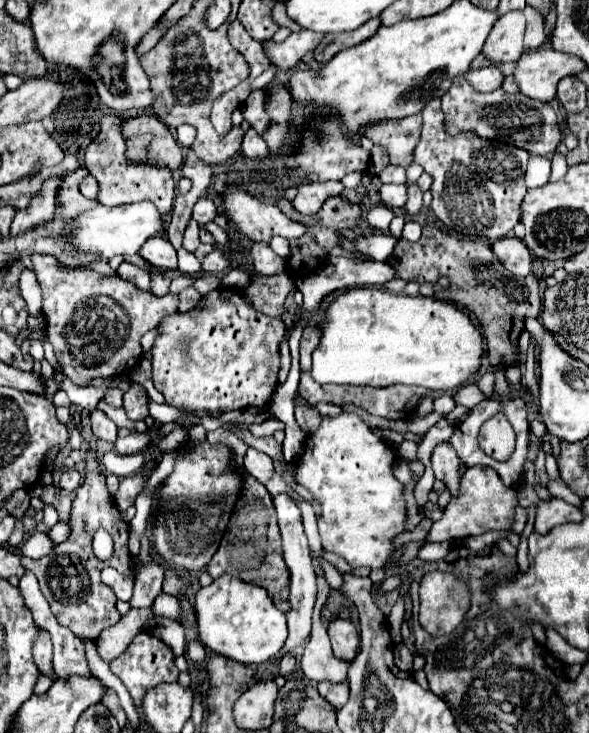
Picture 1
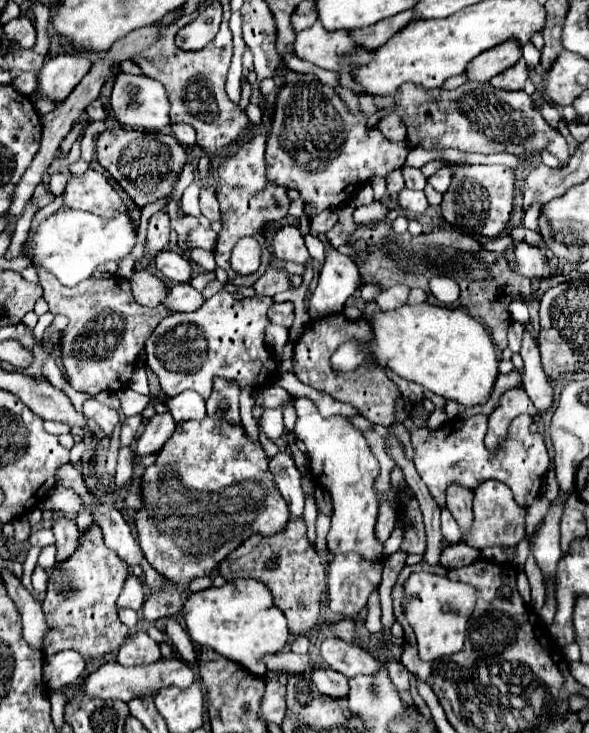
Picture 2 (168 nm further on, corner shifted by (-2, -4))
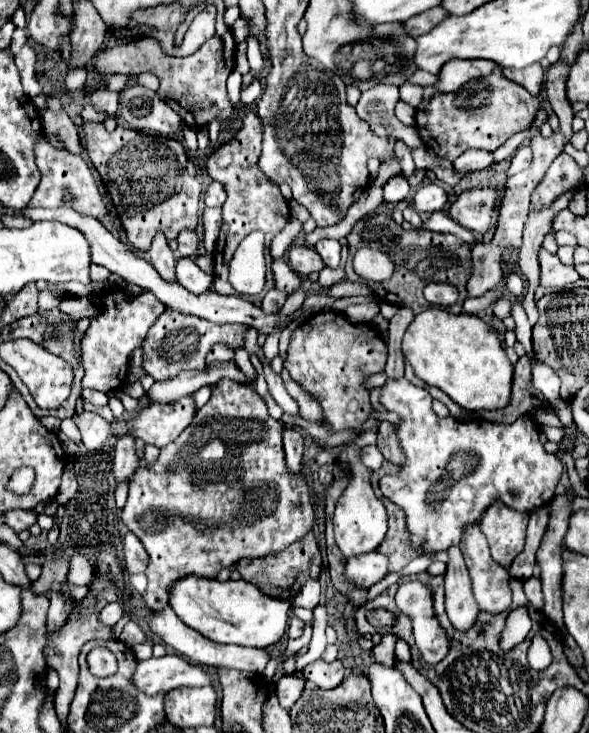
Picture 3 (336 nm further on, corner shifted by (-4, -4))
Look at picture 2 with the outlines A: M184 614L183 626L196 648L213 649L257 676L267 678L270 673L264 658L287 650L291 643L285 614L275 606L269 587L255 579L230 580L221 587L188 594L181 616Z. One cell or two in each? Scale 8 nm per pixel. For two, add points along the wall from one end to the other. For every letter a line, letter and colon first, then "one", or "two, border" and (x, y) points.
A: one

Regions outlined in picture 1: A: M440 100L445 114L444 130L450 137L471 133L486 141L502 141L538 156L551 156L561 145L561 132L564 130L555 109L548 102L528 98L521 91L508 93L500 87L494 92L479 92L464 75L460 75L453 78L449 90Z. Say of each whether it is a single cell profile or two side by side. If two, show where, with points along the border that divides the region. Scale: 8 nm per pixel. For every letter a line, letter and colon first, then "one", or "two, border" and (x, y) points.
A: one

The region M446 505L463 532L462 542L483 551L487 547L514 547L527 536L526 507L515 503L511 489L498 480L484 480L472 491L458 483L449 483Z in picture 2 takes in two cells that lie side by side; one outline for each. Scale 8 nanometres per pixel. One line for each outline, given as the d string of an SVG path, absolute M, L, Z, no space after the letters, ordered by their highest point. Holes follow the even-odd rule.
M484 480L473 490L472 510L474 513L473 523L468 531L462 533L462 542L473 548L483 551L487 547L514 547L527 536L526 533L526 507L519 506L515 503L511 489L498 480Z
M449 483L446 489L446 505L457 521L459 529L468 531L473 523L473 493L458 483Z

